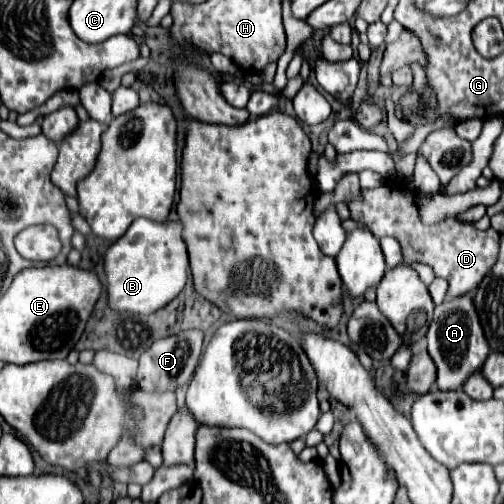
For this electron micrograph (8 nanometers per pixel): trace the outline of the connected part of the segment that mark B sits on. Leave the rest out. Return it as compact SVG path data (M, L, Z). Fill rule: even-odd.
M139 218L105 252L103 270L107 276L107 306L115 312L153 314L183 290L187 268L189 258L181 238L181 222L157 224L153 220Z

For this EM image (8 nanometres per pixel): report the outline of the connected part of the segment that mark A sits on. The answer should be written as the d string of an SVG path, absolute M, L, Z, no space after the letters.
M469 294L459 298L445 298L443 304L435 306L435 318L427 330L427 352L437 366L435 384L439 390L461 390L467 378L483 366L489 356L489 344L483 336Z

